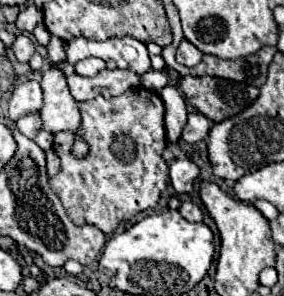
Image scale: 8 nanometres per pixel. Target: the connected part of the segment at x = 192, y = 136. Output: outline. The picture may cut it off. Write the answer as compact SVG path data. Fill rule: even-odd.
M193 110L193 112L187 114L187 124L185 124L183 132L181 132L181 138L185 142L191 142L191 144L199 142L199 140L205 140L209 130L211 130L211 126L213 126L213 122L207 116L203 116L201 112Z

